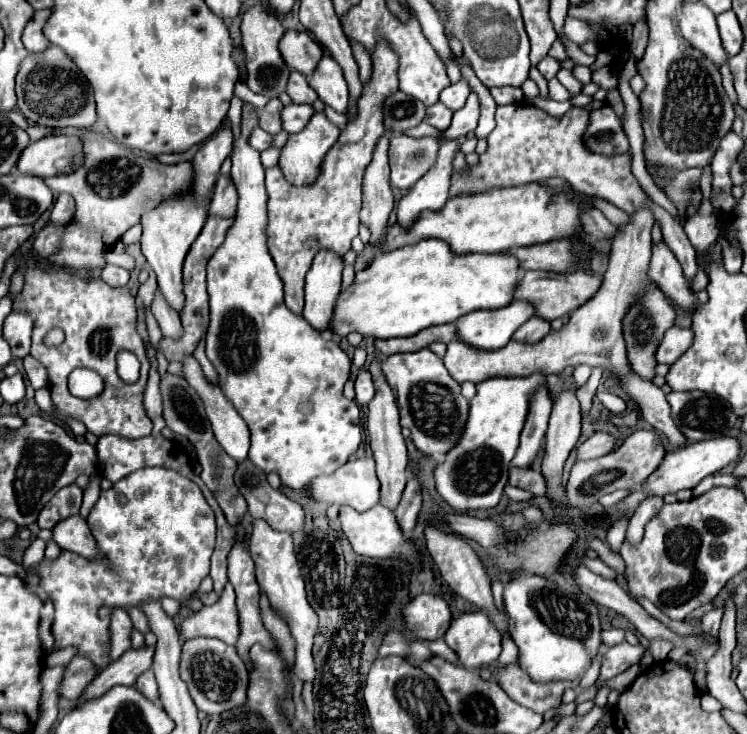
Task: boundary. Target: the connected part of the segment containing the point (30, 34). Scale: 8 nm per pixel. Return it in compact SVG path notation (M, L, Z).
M44 9L44 11L36 11L34 17L28 21L28 25L24 27L24 33L22 33L22 43L26 47L28 53L38 53L38 51L44 51L50 43L48 39L44 37L42 33L42 27L44 23L48 21L50 17L50 9Z

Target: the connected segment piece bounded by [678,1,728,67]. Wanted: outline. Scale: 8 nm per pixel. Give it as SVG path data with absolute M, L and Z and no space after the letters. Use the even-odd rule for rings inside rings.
M682 1L678 11L678 25L684 39L692 47L698 47L718 67L722 65L722 61L728 59L720 43L716 15L702 1L694 1L694 3Z

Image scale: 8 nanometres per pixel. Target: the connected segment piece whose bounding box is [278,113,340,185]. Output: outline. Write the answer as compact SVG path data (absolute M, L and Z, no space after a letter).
M314 113L312 119L308 121L308 125L300 133L288 135L288 141L280 149L280 159L278 159L278 165L280 165L286 181L292 185L306 185L306 183L316 181L312 177L320 173L322 161L324 161L326 153L330 151L330 147L338 141L338 135L340 135L340 129L334 123L330 123L324 113Z

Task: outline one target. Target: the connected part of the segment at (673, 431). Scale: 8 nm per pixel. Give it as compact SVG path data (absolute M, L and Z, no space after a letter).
M648 209L636 211L636 215L630 215L630 223L622 227L622 233L616 235L612 241L612 251L610 251L610 263L608 271L604 273L604 283L600 291L584 303L578 311L570 315L570 321L560 329L560 331L550 331L542 341L538 343L520 343L520 341L510 341L502 349L494 351L484 351L476 349L460 339L454 339L448 343L448 351L444 355L444 365L450 371L450 375L458 381L472 381L480 383L490 377L518 377L518 375L532 375L534 371L544 371L544 375L550 373L560 373L564 367L574 367L578 363L588 363L592 367L602 365L604 369L610 369L610 373L620 377L620 385L630 397L632 403L636 403L644 415L644 419L660 433L666 435L668 443L672 447L682 447L686 445L686 437L682 431L676 427L676 423L670 417L670 407L666 401L666 395L662 393L660 387L656 387L652 381L644 381L636 377L628 365L626 359L626 347L624 347L624 335L622 335L622 319L630 311L632 305L640 303L640 299L648 293L650 279L648 279L648 263L652 257L652 231L654 219Z

